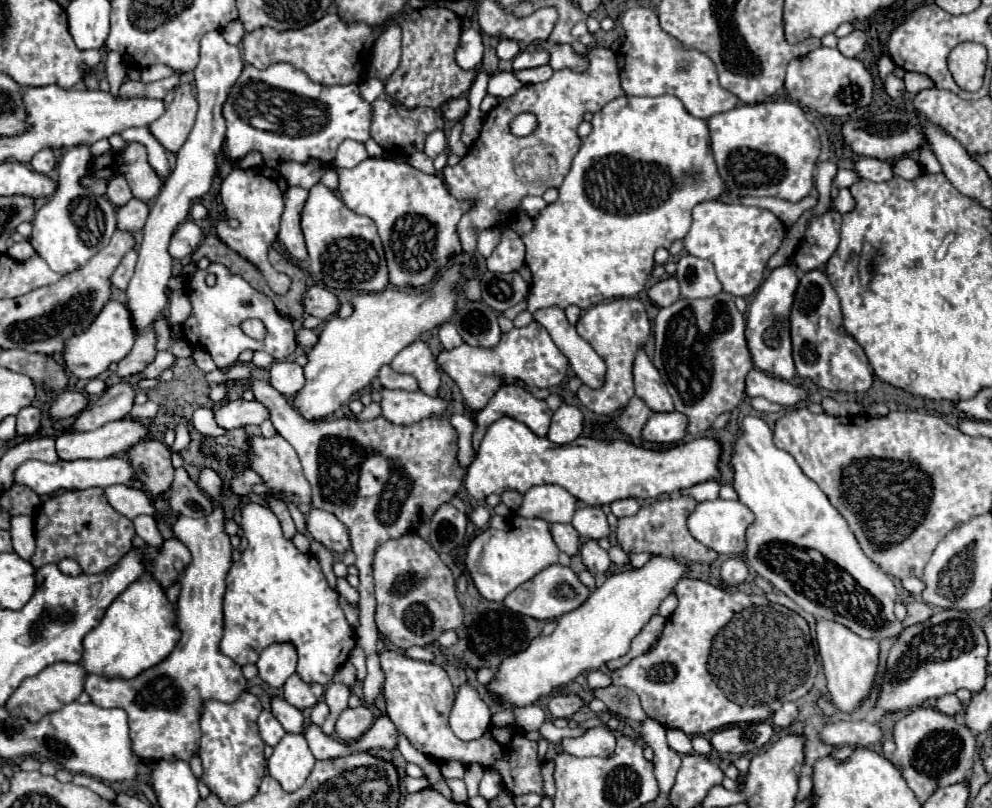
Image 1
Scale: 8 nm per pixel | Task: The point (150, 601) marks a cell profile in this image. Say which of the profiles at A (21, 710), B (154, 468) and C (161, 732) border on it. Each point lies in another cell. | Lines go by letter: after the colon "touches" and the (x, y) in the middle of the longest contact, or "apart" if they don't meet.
A: touches (84, 668)
B: apart
C: touches (154, 664)

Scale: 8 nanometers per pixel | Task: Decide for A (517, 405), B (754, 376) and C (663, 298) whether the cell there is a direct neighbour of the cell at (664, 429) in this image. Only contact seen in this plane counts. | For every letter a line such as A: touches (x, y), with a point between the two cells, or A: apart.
A: apart
B: apart
C: apart

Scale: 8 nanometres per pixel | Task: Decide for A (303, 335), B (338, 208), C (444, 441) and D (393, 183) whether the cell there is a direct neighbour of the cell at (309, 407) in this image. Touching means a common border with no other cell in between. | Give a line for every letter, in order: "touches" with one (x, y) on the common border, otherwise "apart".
A: touches (315, 343)
B: touches (374, 291)
C: touches (303, 416)
D: touches (400, 287)

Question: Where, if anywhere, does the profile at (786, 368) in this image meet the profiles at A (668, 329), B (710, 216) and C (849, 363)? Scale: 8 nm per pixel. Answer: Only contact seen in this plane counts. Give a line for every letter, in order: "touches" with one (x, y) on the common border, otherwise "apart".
A: touches (746, 342)
B: touches (760, 284)
C: touches (789, 327)

